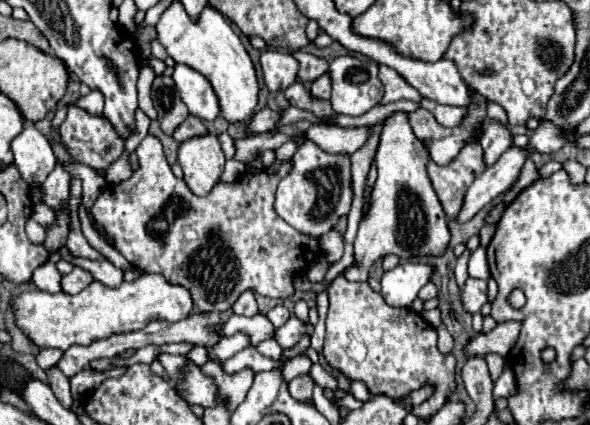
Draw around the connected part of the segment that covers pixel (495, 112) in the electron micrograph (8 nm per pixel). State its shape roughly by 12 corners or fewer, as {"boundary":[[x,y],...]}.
{"boundary":[[488,101],[487,115],[507,125],[507,114],[499,104]]}

